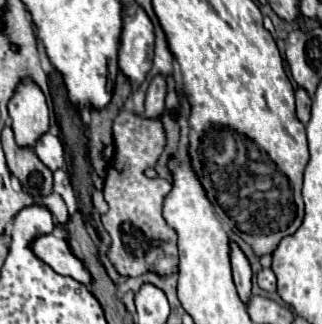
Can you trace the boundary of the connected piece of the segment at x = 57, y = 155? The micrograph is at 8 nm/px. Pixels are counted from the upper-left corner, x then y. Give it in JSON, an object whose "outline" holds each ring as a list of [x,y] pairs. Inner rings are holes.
{"outline":[[[47,131],[45,135],[41,135],[41,139],[37,139],[37,143],[35,143],[33,149],[35,149],[37,157],[39,157],[51,171],[63,167],[65,155],[63,155],[63,143],[61,143],[59,137],[55,137],[55,135],[51,135],[51,133]]]}

